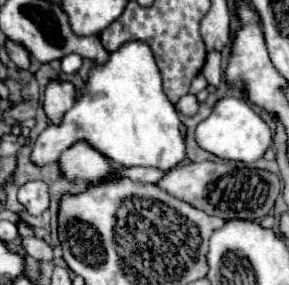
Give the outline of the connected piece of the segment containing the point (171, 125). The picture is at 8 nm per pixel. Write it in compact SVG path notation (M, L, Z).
M143 41L125 43L119 51L109 53L109 61L105 65L97 65L89 73L85 93L81 93L77 97L77 103L73 105L73 109L65 113L61 125L49 125L35 141L31 161L39 167L49 165L49 163L57 161L61 151L67 149L69 145L73 145L77 139L87 139L87 143L91 143L97 151L101 151L111 161L115 161L117 165L123 165L123 167L133 167L133 165L157 167L163 173L167 173L187 157L185 155L185 141L181 135L179 113L173 107L173 103L167 99L167 95L163 93L161 73L155 65L151 49Z

